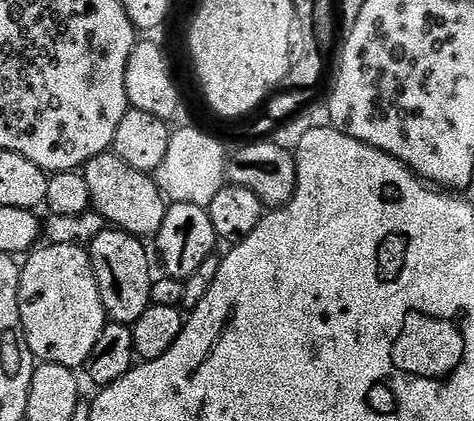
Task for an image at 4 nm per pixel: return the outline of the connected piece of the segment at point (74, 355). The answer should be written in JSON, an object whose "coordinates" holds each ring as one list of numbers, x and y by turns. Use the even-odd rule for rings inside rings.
{"coordinates":[[46,243,45,248,38,247,24,257,20,265,21,281,19,282,19,318,25,331,25,341,31,350,34,361,43,364,58,364,77,370,88,365,91,350,95,350,95,342,99,342,99,334,103,334,107,317,103,298,99,294,97,279,93,273,93,264,89,253,80,244,75,246,55,246]]}

